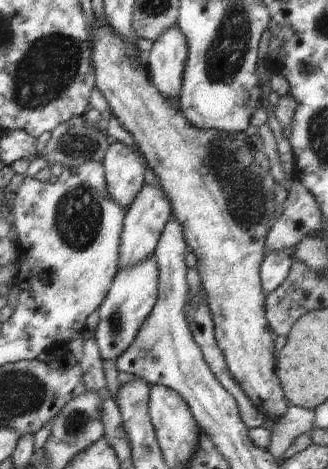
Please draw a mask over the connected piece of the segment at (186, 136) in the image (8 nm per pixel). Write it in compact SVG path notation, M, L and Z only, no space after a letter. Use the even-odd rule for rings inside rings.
M95 18L91 26L92 29L90 30L89 40L92 44L91 60L92 67L94 68L96 86L99 90L101 90L101 94L105 96L107 104L111 112L115 115L115 118L117 118L121 126L125 128L131 136L133 136L139 152L146 158L147 166L150 167L152 172L155 174L157 184L159 184L166 192L166 195L171 203L172 214L183 227L185 242L189 245L189 248L191 248L193 254L196 256L197 272L199 273L200 282L202 284L202 288L204 289L208 305L210 306L212 321L214 322L214 335L217 339L219 348L225 357L226 365L231 371L236 383L239 384L241 390L245 393L245 396L247 396L247 398L251 401L251 404L254 404L255 408L258 408L265 414L264 418L266 421L263 427L271 431L278 420L282 418L282 415L285 414L285 411L288 409L290 404L284 395L276 373L277 363L276 355L274 353L274 342L277 335L271 330L265 316L266 294L262 289L260 281L260 266L263 262L266 250L265 239L269 229L272 227L273 214L275 214L275 204L277 203L274 191L276 181L271 176L271 173L269 173L269 159L267 158L267 155L265 155L263 149L257 149L254 147L251 142L251 138L248 137L244 131L225 132L219 129L198 129L195 125L189 123L180 109L180 101L177 99L168 99L166 96L163 96L163 93L159 92L159 89L153 84L147 70L147 62L144 64L139 56L136 56L140 49L133 41L123 38L118 32L115 32L115 29L109 23L102 23L97 18Z

